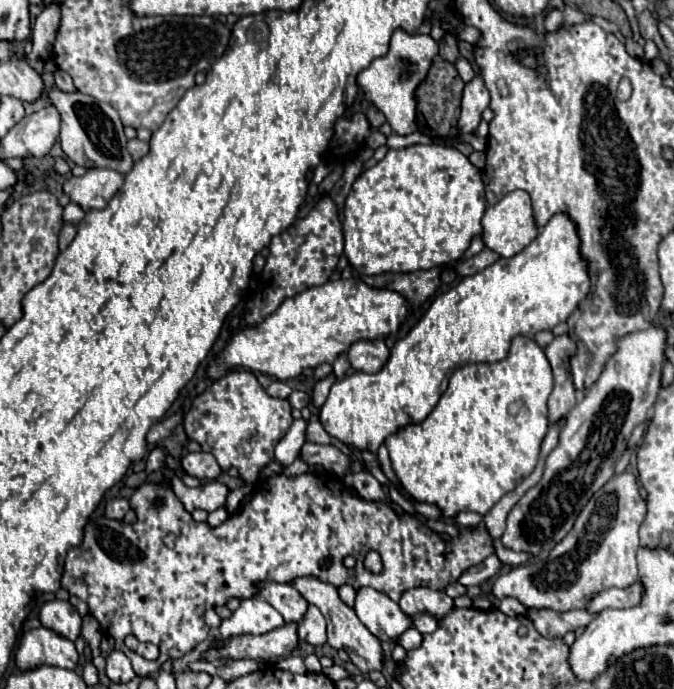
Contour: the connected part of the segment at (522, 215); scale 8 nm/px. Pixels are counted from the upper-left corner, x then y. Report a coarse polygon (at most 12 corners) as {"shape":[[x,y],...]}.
{"shape":[[506,194],[488,206],[482,240],[500,258],[538,234],[530,196]]}

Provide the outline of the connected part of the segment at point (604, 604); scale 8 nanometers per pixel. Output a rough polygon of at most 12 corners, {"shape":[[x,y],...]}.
{"shape":[[640,582],[608,588],[586,602],[590,614],[630,608],[640,602]]}

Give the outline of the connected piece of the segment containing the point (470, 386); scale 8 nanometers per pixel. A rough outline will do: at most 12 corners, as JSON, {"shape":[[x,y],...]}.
{"shape":[[516,336],[466,364],[392,468],[444,516],[486,516],[530,476],[552,370]]}

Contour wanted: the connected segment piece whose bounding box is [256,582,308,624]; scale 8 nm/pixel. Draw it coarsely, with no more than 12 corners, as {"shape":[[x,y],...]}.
{"shape":[[256,582],[258,598],[286,622],[300,622],[308,602],[290,586]]}

